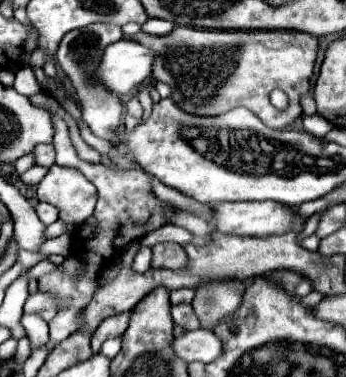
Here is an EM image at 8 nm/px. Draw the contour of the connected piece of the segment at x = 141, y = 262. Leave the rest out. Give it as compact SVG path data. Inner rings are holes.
M141 246L133 264L131 264L131 270L135 272L147 272L151 268L151 248L149 246Z

